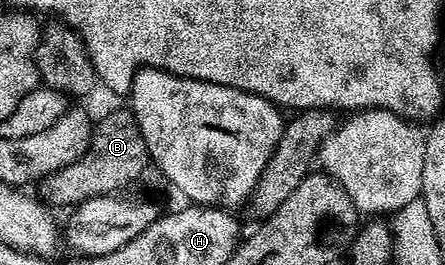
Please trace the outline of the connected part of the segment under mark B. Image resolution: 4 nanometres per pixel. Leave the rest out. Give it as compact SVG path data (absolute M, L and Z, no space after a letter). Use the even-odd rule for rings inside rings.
M132 109L113 110L105 114L96 123L93 139L87 152L75 164L67 164L54 174L41 179L40 197L50 207L73 206L76 202L87 204L92 198L104 198L116 195L124 186L129 186L145 169L150 169L149 149L143 140L143 132L139 132L139 124L135 120Z

